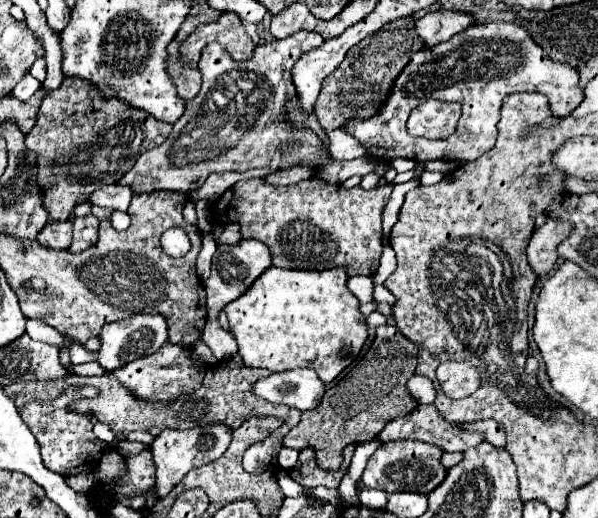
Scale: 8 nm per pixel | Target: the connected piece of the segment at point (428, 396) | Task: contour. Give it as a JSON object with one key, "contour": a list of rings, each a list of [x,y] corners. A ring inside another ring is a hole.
{"contour":[[[415,375],[413,379],[407,381],[407,389],[411,391],[411,395],[413,395],[418,404],[433,404],[435,387],[433,387],[433,381],[431,379],[421,377],[421,375]]]}

